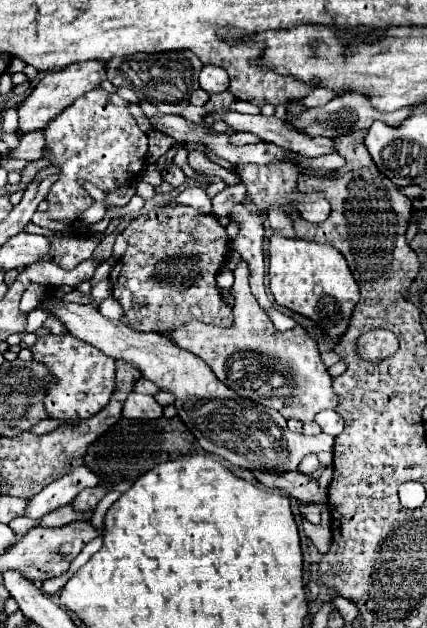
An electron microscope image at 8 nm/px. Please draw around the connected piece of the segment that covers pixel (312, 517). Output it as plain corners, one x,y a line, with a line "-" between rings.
300,504
300,514
310,522
310,524
320,524
320,508
314,504

